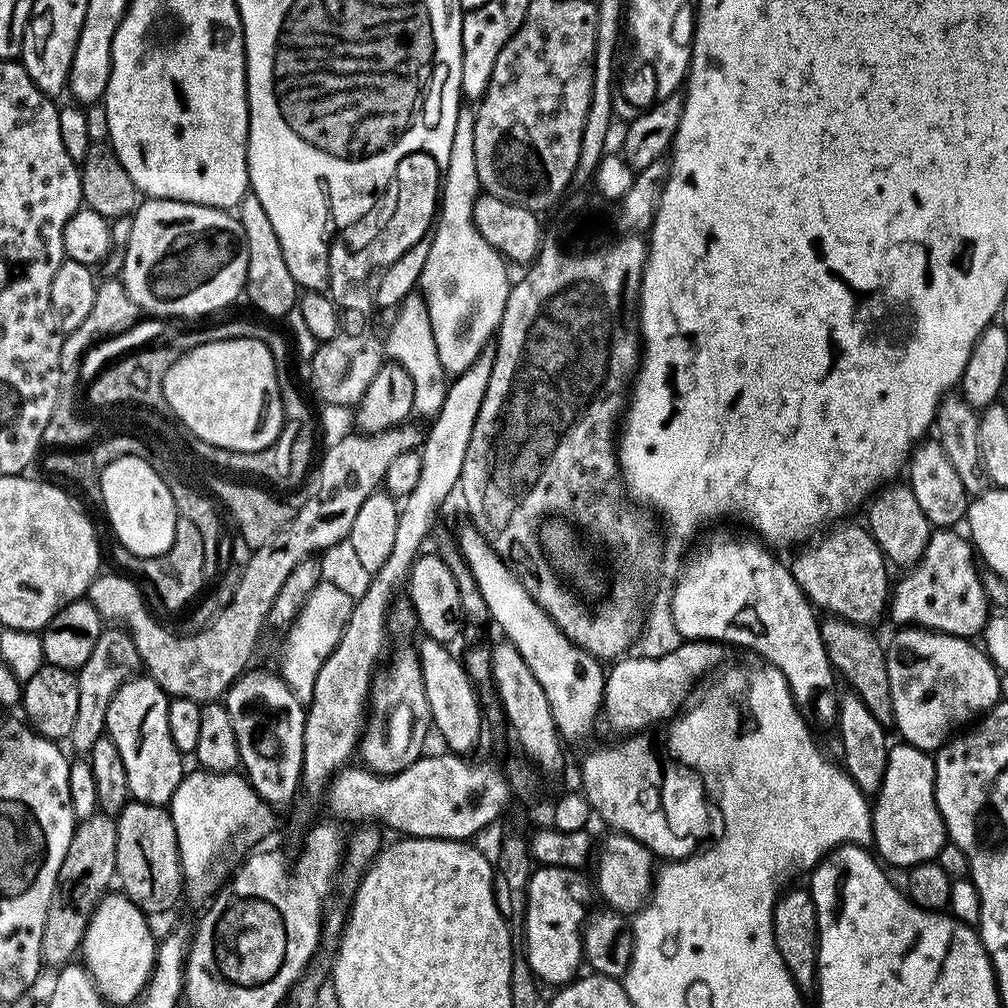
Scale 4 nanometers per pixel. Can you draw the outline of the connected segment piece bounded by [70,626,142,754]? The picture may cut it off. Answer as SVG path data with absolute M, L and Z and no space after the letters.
M108 626L103 629L94 645L90 658L76 672L78 682L78 715L74 718L74 730L70 743L77 748L77 753L87 754L92 751L94 742L106 732L106 714L108 703L126 681L133 679L141 671L140 655L132 641L132 635L123 627Z

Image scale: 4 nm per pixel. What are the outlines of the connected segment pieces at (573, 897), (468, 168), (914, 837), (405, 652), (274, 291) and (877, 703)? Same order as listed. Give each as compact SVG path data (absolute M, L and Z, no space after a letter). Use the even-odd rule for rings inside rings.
M540 866L531 873L527 885L523 953L536 980L544 984L563 986L577 979L584 964L586 915L580 892L572 885L572 876L567 868Z
M461 107L454 130L450 162L444 175L444 189L438 193L440 217L436 224L434 220L430 254L426 254L426 266L422 266L418 285L418 291L426 302L426 310L430 310L430 330L434 330L438 359L448 374L466 371L484 346L493 339L502 322L502 310L506 310L510 287L509 265L505 257L494 246L490 246L486 238L482 238L478 226L472 220L474 202L481 195L482 189L478 178L478 162L474 162L476 118L473 109L467 107ZM467 320L468 329L463 332Z
M899 743L888 749L884 781L871 805L872 844L875 855L885 865L907 870L927 860L936 860L945 846L946 833L936 805L935 759L913 744Z
M400 644L393 650L392 657L390 656L391 652L387 657L388 665L386 660L372 677L367 716L358 745L358 756L364 759L363 767L381 776L393 776L420 759L425 751L424 739L428 732L430 734L432 724L417 649L412 644Z
M251 194L244 197L238 205L238 219L248 251L248 283L246 285L246 300L260 312L268 316L287 317L288 313L297 307L296 292L298 286L294 278L290 278L290 269L286 267L286 258L282 258L282 246L278 242L278 234L274 234L274 226L262 210L262 202Z
M825 615L820 620L820 634L826 646L826 654L830 658L833 669L838 673L839 679L844 680L847 687L862 702L866 702L866 710L878 718L882 725L891 725L894 721L895 698L890 694L890 674L888 673L889 653L884 652L880 640L875 636L871 627L854 622L846 622L837 616Z

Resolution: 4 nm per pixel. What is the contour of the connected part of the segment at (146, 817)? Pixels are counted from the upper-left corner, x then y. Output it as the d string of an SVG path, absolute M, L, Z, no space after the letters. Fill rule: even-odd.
M129 802L116 816L116 829L118 830L118 854L116 855L115 879L122 889L123 895L128 897L134 906L138 906L145 914L152 912L168 912L184 892L184 875L178 854L178 834L174 830L171 811L158 804L141 804Z

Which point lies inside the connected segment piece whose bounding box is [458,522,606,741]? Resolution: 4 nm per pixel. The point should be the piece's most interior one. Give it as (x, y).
(572, 680)

